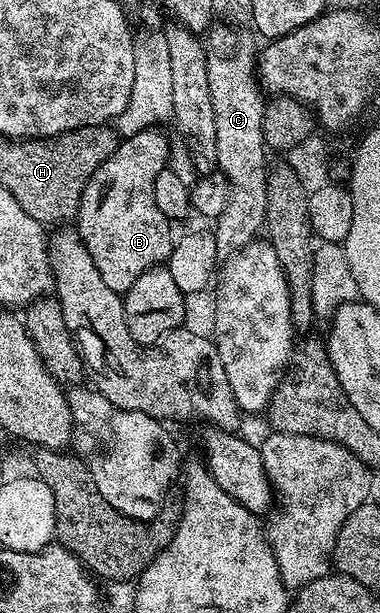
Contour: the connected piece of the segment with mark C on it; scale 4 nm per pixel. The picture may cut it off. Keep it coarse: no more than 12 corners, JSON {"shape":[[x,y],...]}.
{"shape":[[244,28],[204,38],[215,159],[211,232],[228,259],[262,232],[267,100]]}

